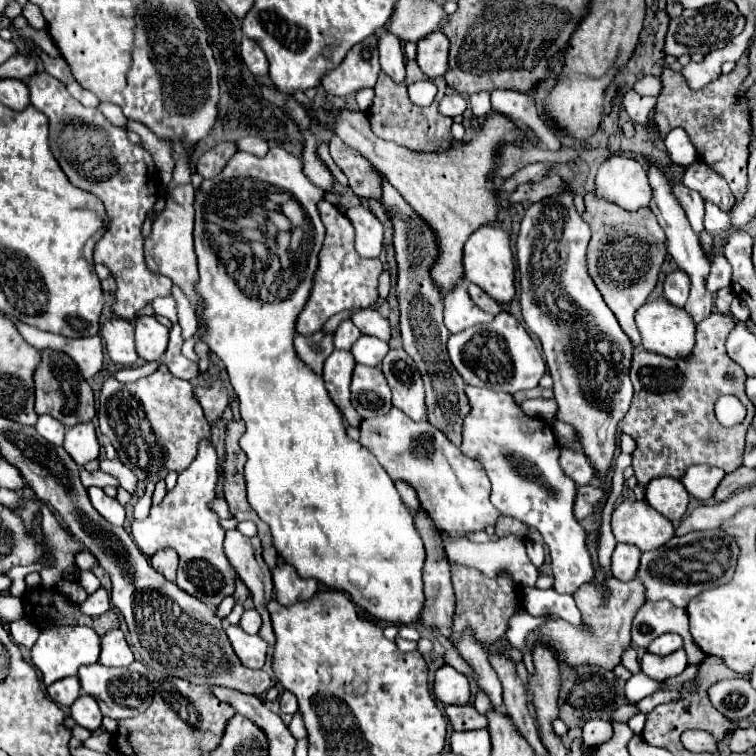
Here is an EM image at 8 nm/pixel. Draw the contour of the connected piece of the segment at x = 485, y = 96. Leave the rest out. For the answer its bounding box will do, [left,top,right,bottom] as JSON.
[470,92,492,118]

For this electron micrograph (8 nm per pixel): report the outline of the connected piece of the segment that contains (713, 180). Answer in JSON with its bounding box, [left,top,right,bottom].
[682,162,734,212]

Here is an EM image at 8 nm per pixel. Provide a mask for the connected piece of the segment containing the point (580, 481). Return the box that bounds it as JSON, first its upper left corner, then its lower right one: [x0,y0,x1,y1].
[560,448,596,486]

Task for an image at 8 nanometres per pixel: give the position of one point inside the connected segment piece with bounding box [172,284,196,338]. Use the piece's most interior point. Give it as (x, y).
(186, 318)

